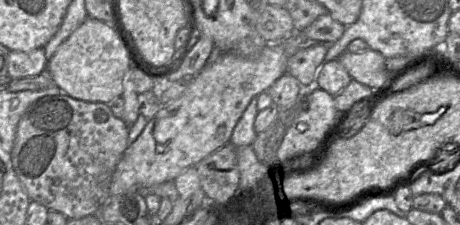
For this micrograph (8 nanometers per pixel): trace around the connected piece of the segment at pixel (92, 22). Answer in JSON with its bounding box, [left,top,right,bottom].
[46,17,130,104]

